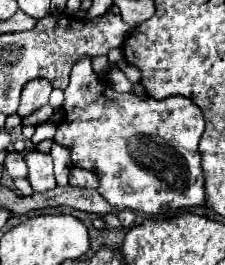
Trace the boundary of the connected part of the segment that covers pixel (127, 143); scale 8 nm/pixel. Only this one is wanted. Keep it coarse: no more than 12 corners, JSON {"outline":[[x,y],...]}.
{"outline":[[72,67],[52,141],[118,209],[204,203],[192,99]]}

